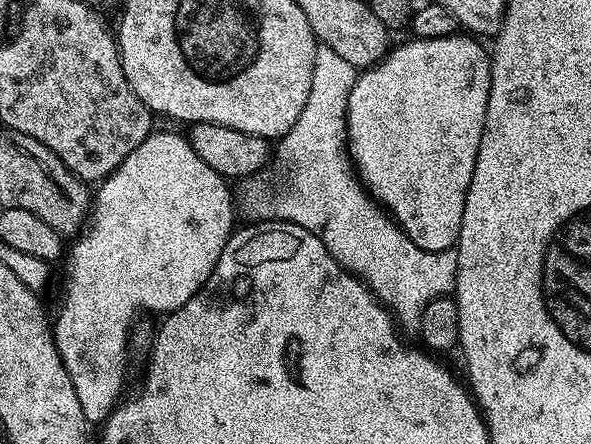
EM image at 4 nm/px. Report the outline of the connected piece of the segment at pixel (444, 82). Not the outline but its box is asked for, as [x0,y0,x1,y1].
[346,35,492,252]

